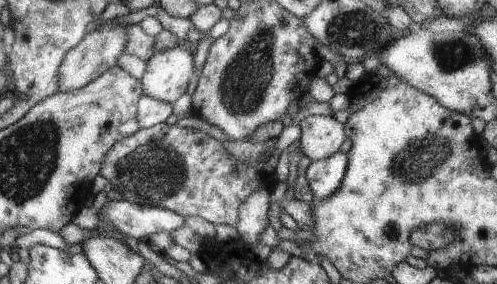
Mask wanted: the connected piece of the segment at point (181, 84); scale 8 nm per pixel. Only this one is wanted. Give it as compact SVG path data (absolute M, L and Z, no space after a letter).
M182 44L154 53L147 60L147 69L141 81L144 95L174 104L186 92L195 67L192 54L182 48Z

